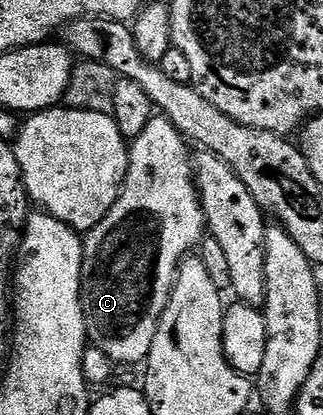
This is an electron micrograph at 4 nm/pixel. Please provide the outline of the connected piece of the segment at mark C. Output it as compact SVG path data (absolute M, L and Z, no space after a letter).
M155 115L148 127L129 142L130 166L120 195L95 229L85 234L82 247L82 314L86 320L89 344L100 350L111 362L134 365L145 362L156 327L174 286L178 266L186 260L190 249L199 244L206 229L206 217L198 201L194 185L192 153L178 128L166 117Z

